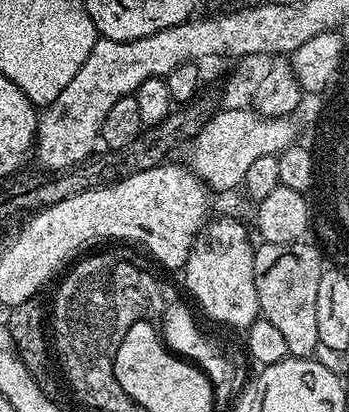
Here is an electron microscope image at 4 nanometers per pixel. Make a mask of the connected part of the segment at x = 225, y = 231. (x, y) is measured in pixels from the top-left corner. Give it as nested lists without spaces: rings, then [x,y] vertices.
[[[227,216],[214,220],[203,225],[203,231],[191,247],[181,276],[187,283],[192,298],[203,307],[203,312],[209,319],[216,320],[219,324],[228,324],[231,328],[246,330],[261,316],[253,274],[255,248],[241,221],[230,220]]]

